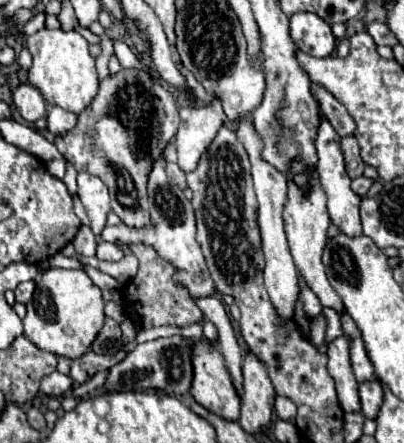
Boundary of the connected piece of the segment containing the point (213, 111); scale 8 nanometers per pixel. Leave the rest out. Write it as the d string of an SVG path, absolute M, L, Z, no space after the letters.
M214 95L210 103L204 105L184 105L180 107L180 127L176 135L178 165L188 173L198 165L200 155L212 143L218 129L226 123L226 113L222 111L220 99Z

